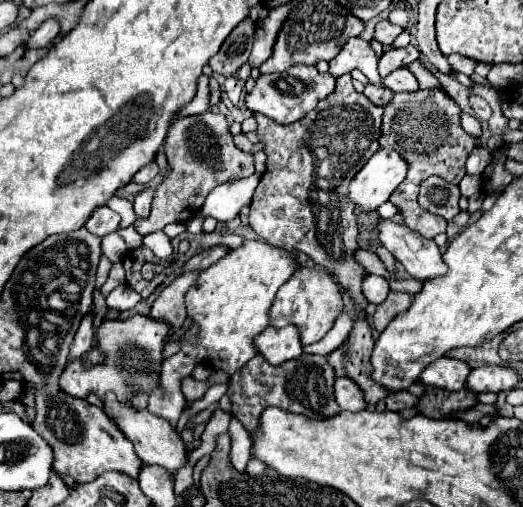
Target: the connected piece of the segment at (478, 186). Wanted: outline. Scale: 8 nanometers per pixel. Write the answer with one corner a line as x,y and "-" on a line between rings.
466,176
458,186
460,186
462,196
466,196
466,198
470,198
472,194
480,194
482,192
482,176

